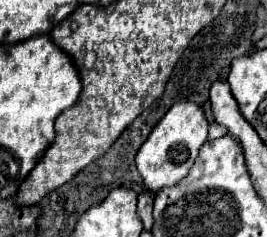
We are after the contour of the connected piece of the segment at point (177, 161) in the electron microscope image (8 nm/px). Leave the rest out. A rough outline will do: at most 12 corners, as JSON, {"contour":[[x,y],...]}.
{"contour":[[180,102],[136,154],[154,194],[184,180],[206,138],[198,104]]}

